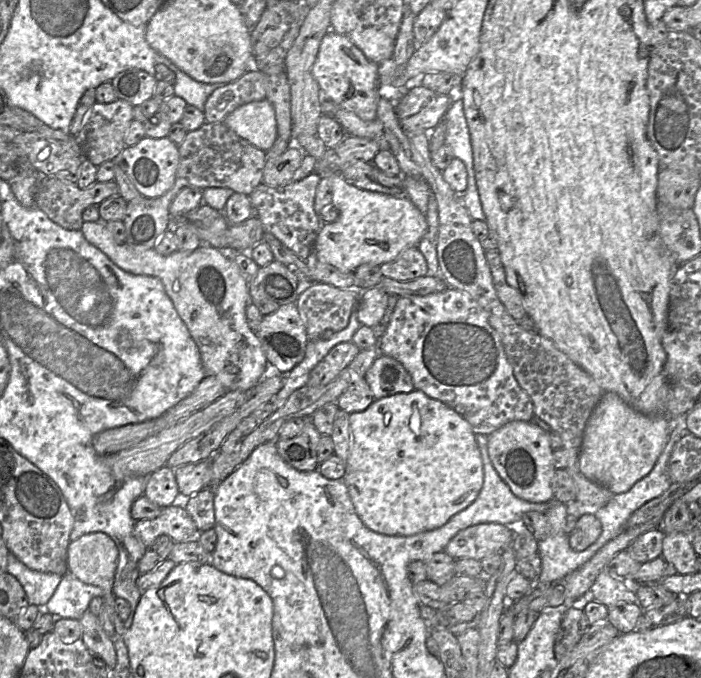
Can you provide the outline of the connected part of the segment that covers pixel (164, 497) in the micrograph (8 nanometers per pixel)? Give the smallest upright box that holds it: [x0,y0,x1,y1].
[144,465,179,508]

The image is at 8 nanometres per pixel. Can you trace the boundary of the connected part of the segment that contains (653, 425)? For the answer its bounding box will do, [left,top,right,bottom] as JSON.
[578,392,671,495]

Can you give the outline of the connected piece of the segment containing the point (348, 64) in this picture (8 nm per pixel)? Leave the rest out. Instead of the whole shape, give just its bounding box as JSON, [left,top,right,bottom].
[312,30,381,121]

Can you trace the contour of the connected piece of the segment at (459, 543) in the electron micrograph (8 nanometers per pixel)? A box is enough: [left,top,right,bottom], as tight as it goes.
[443,523,515,561]

